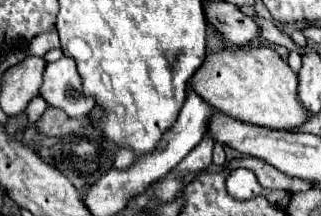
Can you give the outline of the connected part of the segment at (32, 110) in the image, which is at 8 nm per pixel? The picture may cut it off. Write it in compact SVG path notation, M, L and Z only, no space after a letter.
M37 95L35 99L31 99L31 103L25 109L25 113L29 115L29 123L35 123L43 115L45 107L47 107L47 103L45 103L45 99L41 95Z

